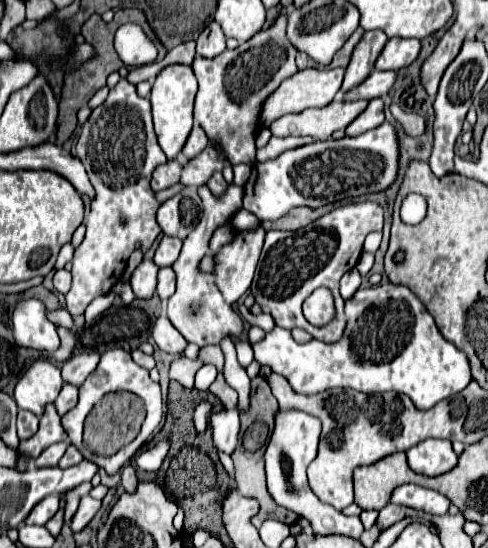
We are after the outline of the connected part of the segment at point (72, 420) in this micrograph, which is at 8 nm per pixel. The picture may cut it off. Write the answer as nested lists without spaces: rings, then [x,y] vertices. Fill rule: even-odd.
[[[111,349],[111,351],[105,351],[105,353],[101,355],[101,361],[99,361],[97,369],[95,369],[95,371],[85,379],[85,383],[79,387],[79,403],[77,403],[77,407],[71,409],[61,421],[63,421],[63,427],[65,427],[67,435],[69,435],[69,443],[75,445],[75,447],[83,453],[83,457],[85,457],[87,461],[93,461],[99,469],[105,469],[109,475],[115,475],[115,473],[119,473],[119,471],[137,455],[137,451],[139,451],[147,441],[153,439],[153,435],[155,435],[155,433],[159,431],[159,427],[161,427],[163,415],[165,415],[165,409],[163,409],[163,399],[161,399],[161,387],[159,387],[159,383],[151,381],[149,371],[143,369],[143,367],[139,367],[139,365],[131,359],[131,355],[129,355],[127,351],[123,351],[123,349]],[[109,391],[131,391],[131,393],[139,395],[139,397],[145,401],[149,421],[143,423],[137,439],[131,441],[131,443],[129,443],[127,447],[123,447],[121,451],[117,451],[117,453],[111,455],[111,457],[95,457],[95,455],[87,453],[85,447],[83,447],[83,441],[81,441],[83,421],[85,421],[87,413],[91,411],[91,407],[93,407],[105,393],[109,393]]]

